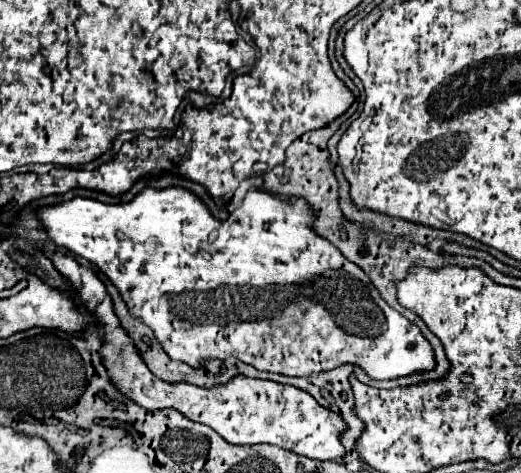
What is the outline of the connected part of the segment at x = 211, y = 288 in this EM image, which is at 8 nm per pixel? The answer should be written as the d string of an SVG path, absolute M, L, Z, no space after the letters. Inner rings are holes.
M145 188L141 194L137 194L127 204L111 206L111 204L101 204L91 198L73 198L69 202L57 204L57 206L41 208L39 218L41 218L43 226L47 228L49 238L57 246L65 246L71 252L75 252L75 254L83 256L85 260L89 260L91 264L95 264L119 288L121 298L127 302L131 314L141 318L143 324L153 330L155 338L161 342L161 346L165 348L165 352L171 360L185 362L189 366L201 366L201 362L205 362L205 358L231 358L233 356L245 364L255 366L257 370L277 372L277 374L285 374L285 376L309 376L313 372L333 370L343 364L355 364L355 366L363 368L365 374L373 380L393 380L393 378L403 378L403 376L411 376L415 372L419 374L419 372L427 372L427 370L435 368L433 346L423 338L421 330L417 326L415 326L415 330L411 330L411 326L409 326L411 322L405 316L401 316L397 310L393 310L381 298L381 294L371 284L369 276L365 276L365 272L361 268L357 268L353 262L349 262L331 242L327 242L325 238L321 238L313 232L313 228L311 228L313 214L311 214L309 204L303 198L293 198L291 202L285 202L263 190L249 190L241 208L235 210L225 222L219 222L211 216L207 206L185 188L167 188L167 190ZM149 238L155 238L159 242L153 254L147 252L147 248L145 248L145 242Z

